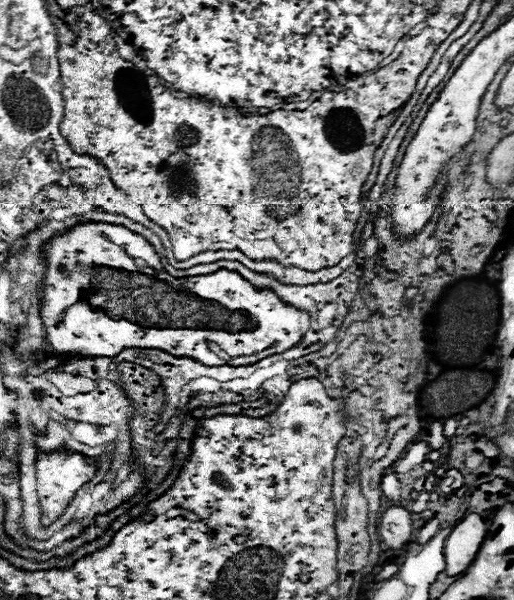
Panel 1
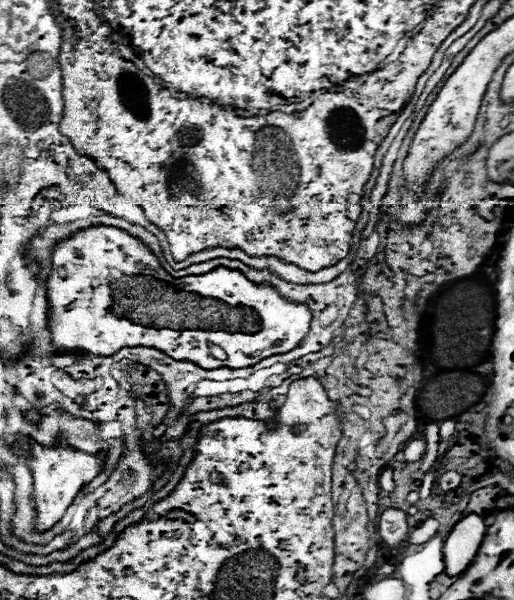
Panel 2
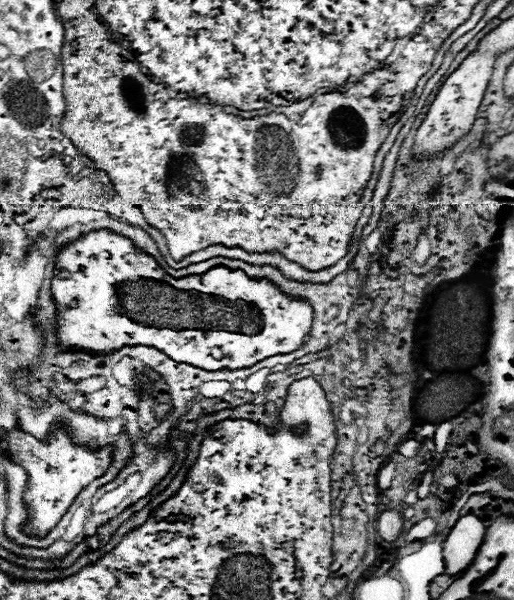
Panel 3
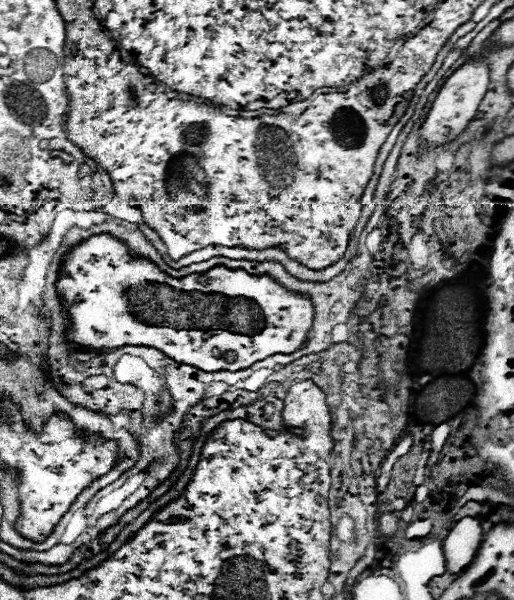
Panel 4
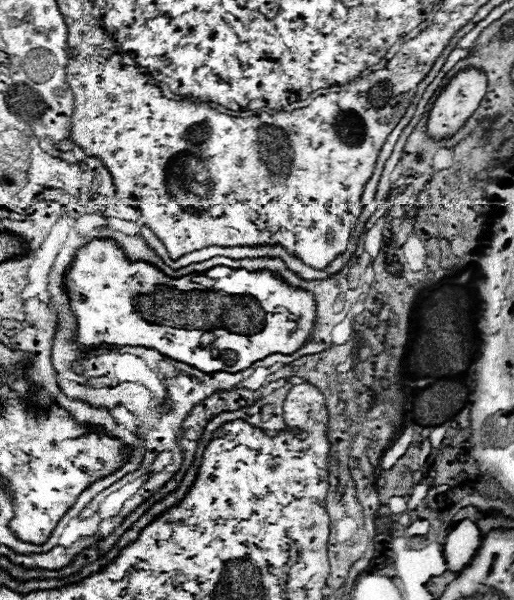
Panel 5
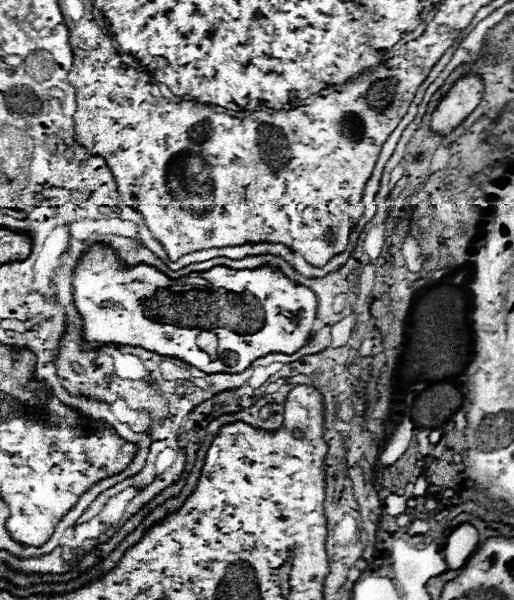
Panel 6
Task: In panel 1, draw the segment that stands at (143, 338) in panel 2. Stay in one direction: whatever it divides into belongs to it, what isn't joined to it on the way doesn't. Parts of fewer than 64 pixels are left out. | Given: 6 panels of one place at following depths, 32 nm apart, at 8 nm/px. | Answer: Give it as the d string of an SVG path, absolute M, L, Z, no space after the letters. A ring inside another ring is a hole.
M86 222L50 238L44 248L46 272L42 276L42 324L54 356L92 358L118 356L122 348L158 348L172 356L188 356L202 364L252 364L270 354L284 352L308 330L310 316L284 304L272 290L256 290L236 272L218 270L206 276L172 278L160 264L152 244L140 234L108 222ZM192 328L196 332L172 332Z

